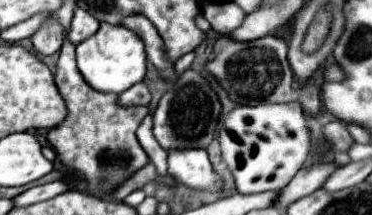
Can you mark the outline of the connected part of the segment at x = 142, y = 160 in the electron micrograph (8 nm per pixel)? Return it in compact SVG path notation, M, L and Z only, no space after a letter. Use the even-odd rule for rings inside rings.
M66 39L62 49L60 49L60 59L56 65L56 87L60 91L60 95L66 101L68 107L68 117L62 125L50 129L48 143L50 147L58 153L58 159L62 163L62 167L66 171L74 171L78 173L78 177L86 183L88 193L96 195L96 197L112 197L112 193L124 183L128 181L138 169L142 169L148 163L148 155L144 153L144 149L140 147L140 143L136 141L136 127L140 125L140 121L150 113L148 107L128 107L122 109L120 105L116 105L118 97L108 97L104 93L92 93L92 89L88 89L88 85L84 85L80 71L76 69L76 57L74 57L74 45Z

